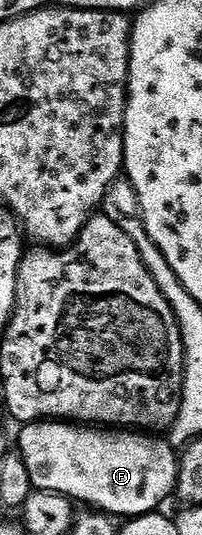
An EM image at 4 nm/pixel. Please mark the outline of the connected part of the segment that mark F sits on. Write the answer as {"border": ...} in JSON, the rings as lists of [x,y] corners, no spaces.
{"border":[[[38,421],[35,423],[26,423],[21,430],[21,451],[19,457],[25,462],[25,472],[29,475],[29,480],[34,488],[39,491],[54,491],[56,495],[63,495],[70,501],[85,503],[90,508],[96,509],[110,517],[125,515],[124,517],[136,517],[139,515],[152,515],[158,510],[157,507],[164,501],[168,495],[174,494],[177,486],[177,468],[179,466],[179,455],[174,448],[170,447],[164,438],[154,437],[149,433],[138,433],[133,429],[94,429],[89,425],[74,425],[69,421]]]}

